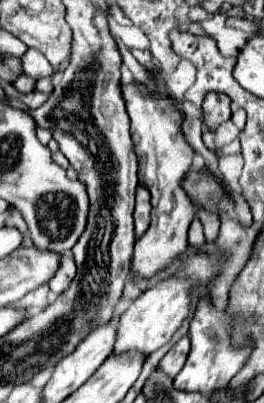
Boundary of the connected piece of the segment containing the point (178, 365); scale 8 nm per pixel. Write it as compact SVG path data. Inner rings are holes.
M182 336L182 338L172 346L172 350L160 360L160 368L162 368L170 378L174 378L174 376L182 370L184 362L186 362L186 358L188 358L188 352L190 352L190 338L188 338L188 336Z

